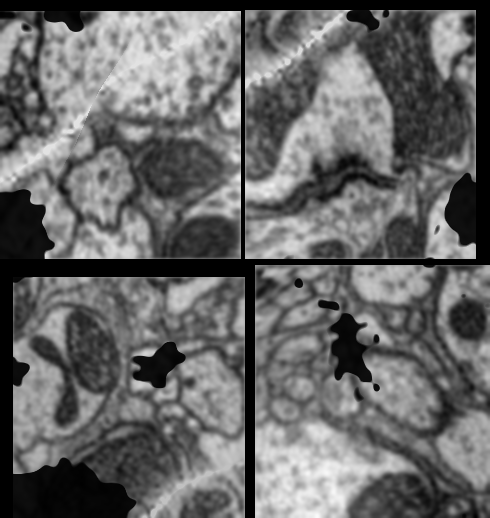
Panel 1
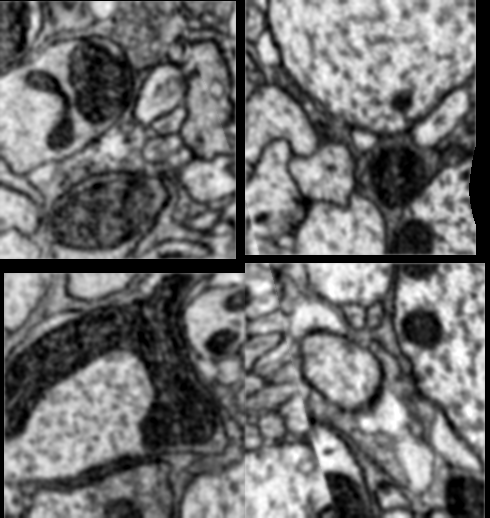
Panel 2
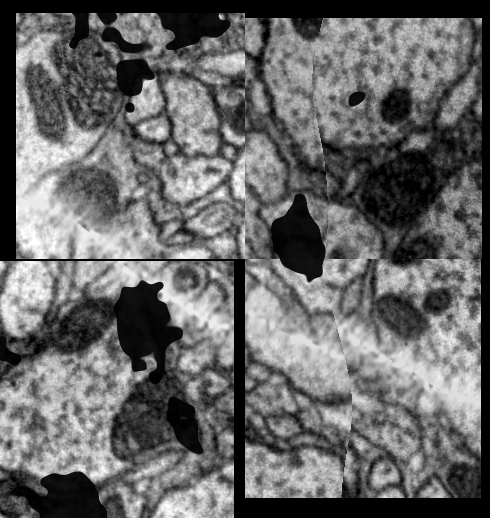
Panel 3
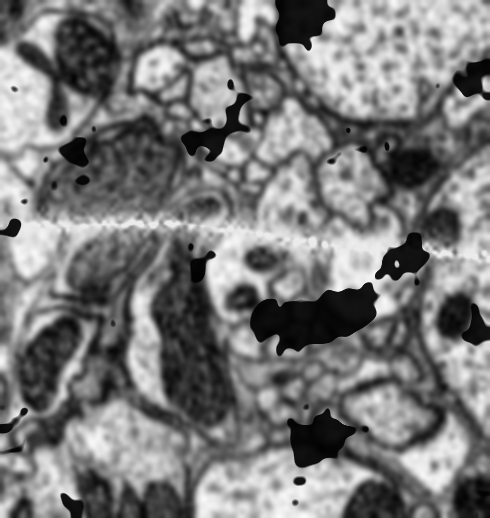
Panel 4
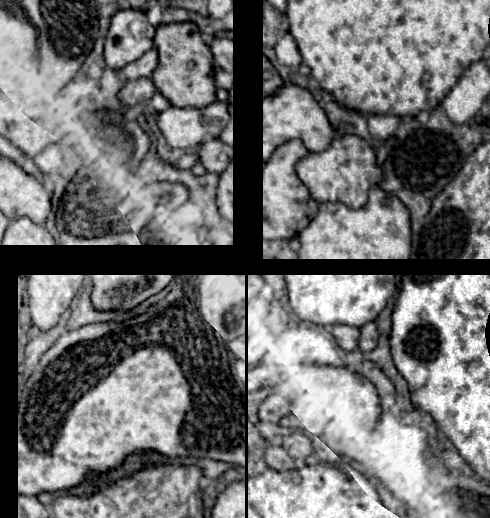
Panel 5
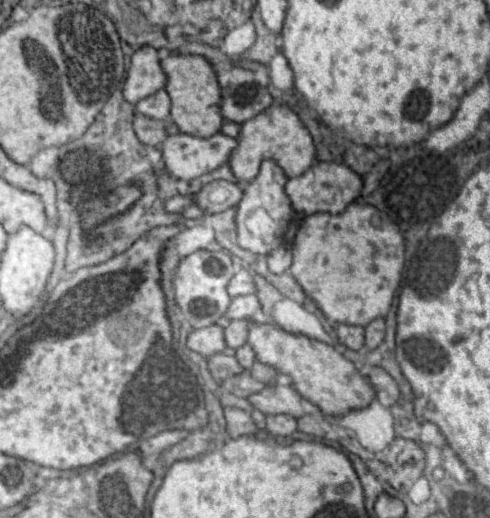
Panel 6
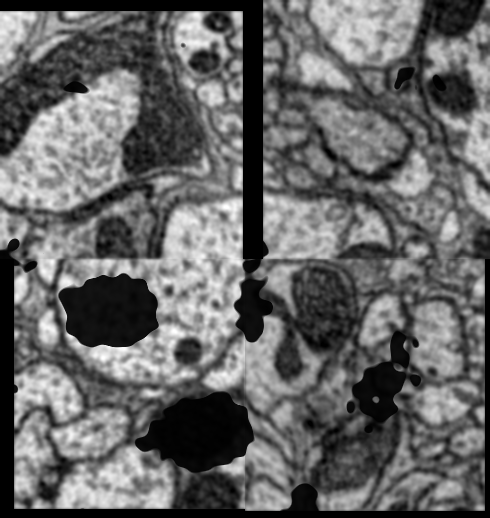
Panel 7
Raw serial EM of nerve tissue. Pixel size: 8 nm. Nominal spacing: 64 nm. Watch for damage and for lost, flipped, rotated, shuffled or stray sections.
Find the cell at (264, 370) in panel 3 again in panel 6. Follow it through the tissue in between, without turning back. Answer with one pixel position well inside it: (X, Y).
(261, 371)

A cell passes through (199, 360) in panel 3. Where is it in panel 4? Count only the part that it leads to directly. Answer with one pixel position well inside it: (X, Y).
(248, 342)

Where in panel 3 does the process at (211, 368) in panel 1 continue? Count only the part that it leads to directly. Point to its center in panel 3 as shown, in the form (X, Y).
(197, 125)

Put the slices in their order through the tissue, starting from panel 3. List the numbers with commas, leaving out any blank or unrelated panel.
3, 6, 7, 2, 5, 1, 4

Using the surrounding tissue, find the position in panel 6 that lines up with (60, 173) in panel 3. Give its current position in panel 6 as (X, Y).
(55, 150)

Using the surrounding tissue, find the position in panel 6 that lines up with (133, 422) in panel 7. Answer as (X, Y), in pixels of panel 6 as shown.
(367, 181)

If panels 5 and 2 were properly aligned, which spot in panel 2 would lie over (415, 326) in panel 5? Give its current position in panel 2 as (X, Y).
(417, 309)

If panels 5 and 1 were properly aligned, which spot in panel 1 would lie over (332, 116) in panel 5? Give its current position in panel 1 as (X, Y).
(93, 127)

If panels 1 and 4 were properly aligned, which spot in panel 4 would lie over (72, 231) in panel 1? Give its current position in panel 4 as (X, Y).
(314, 223)

